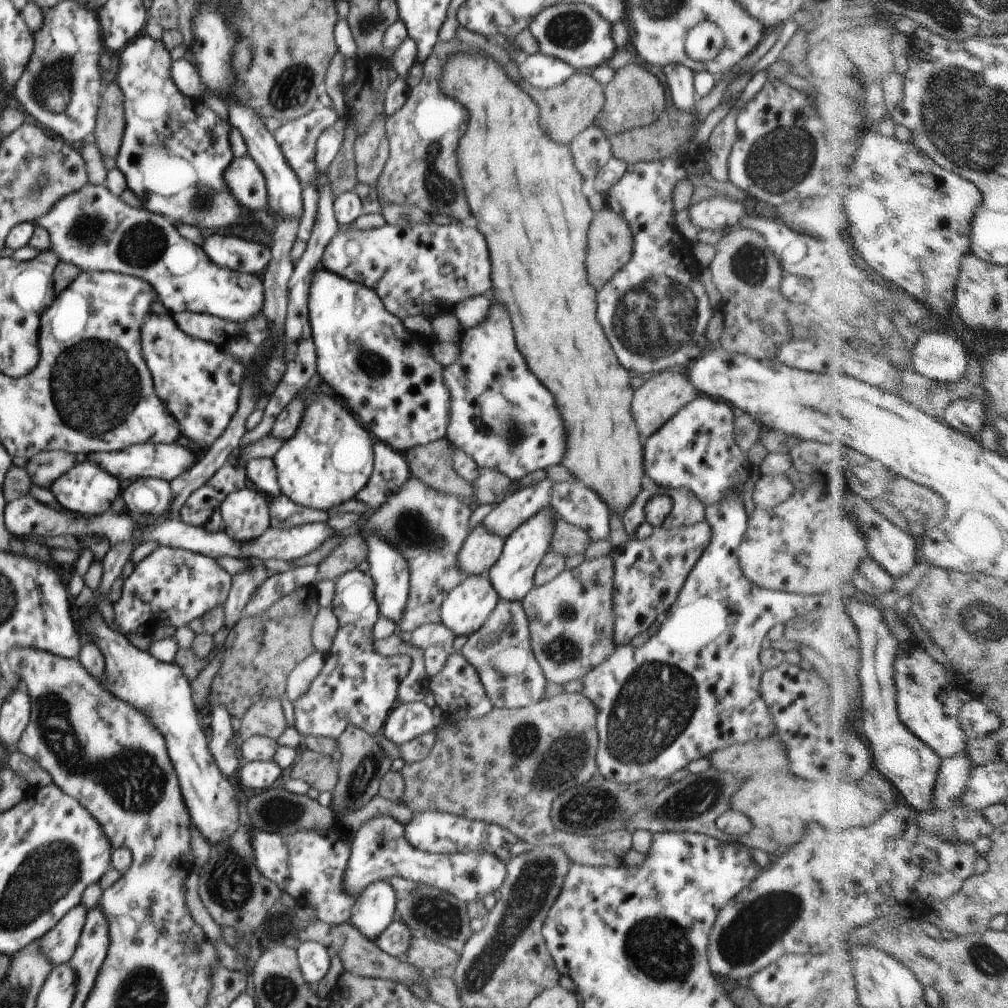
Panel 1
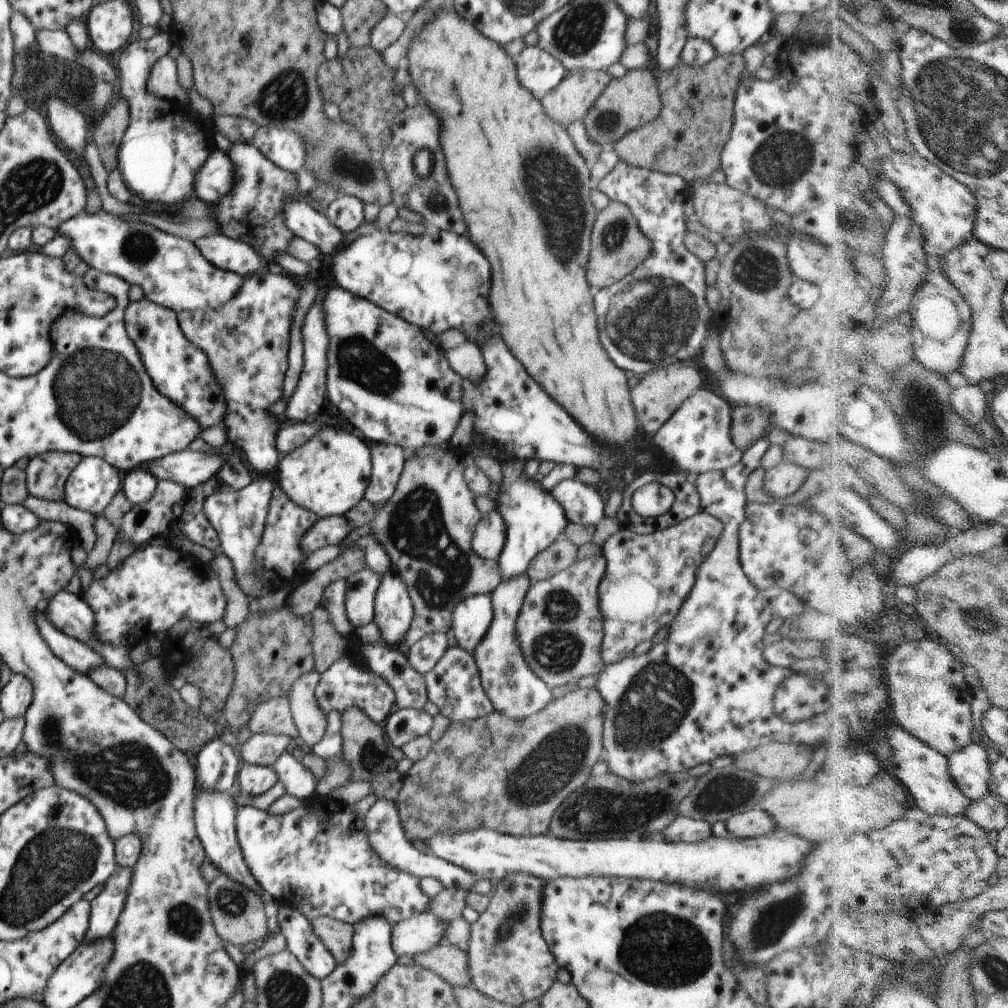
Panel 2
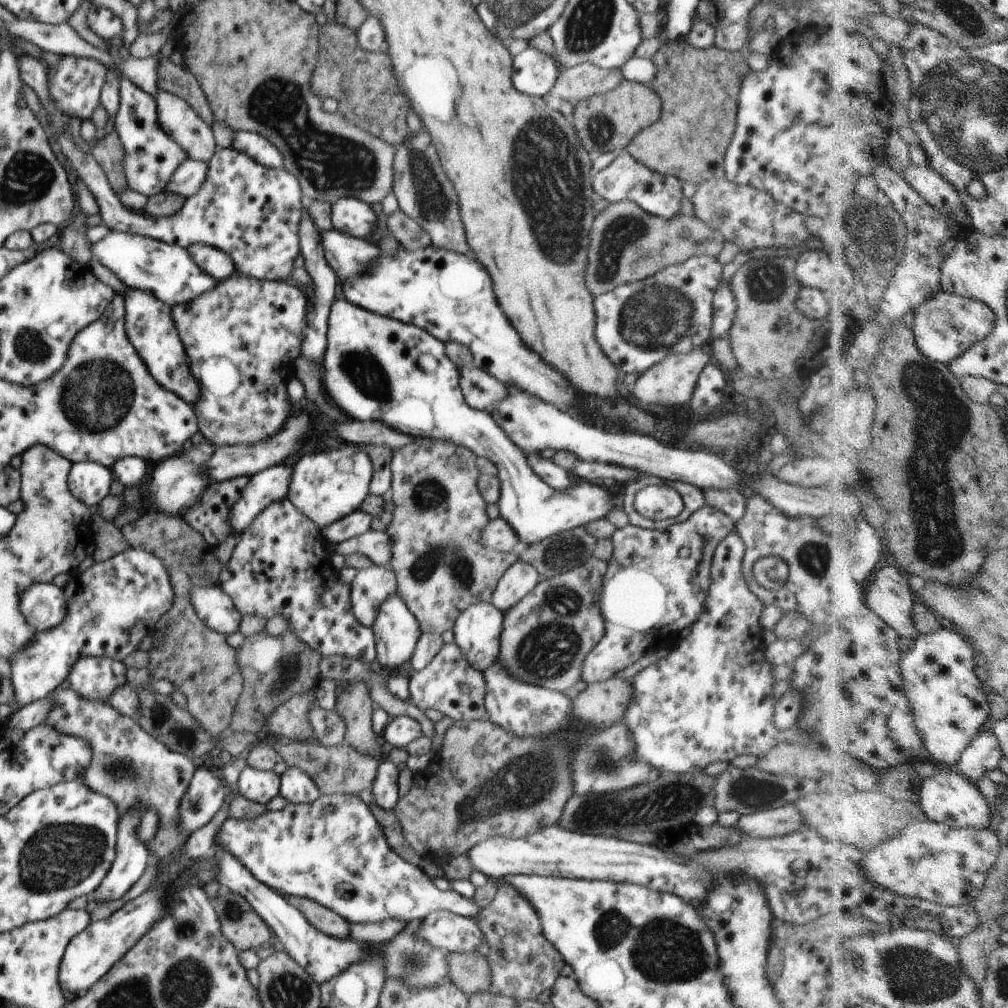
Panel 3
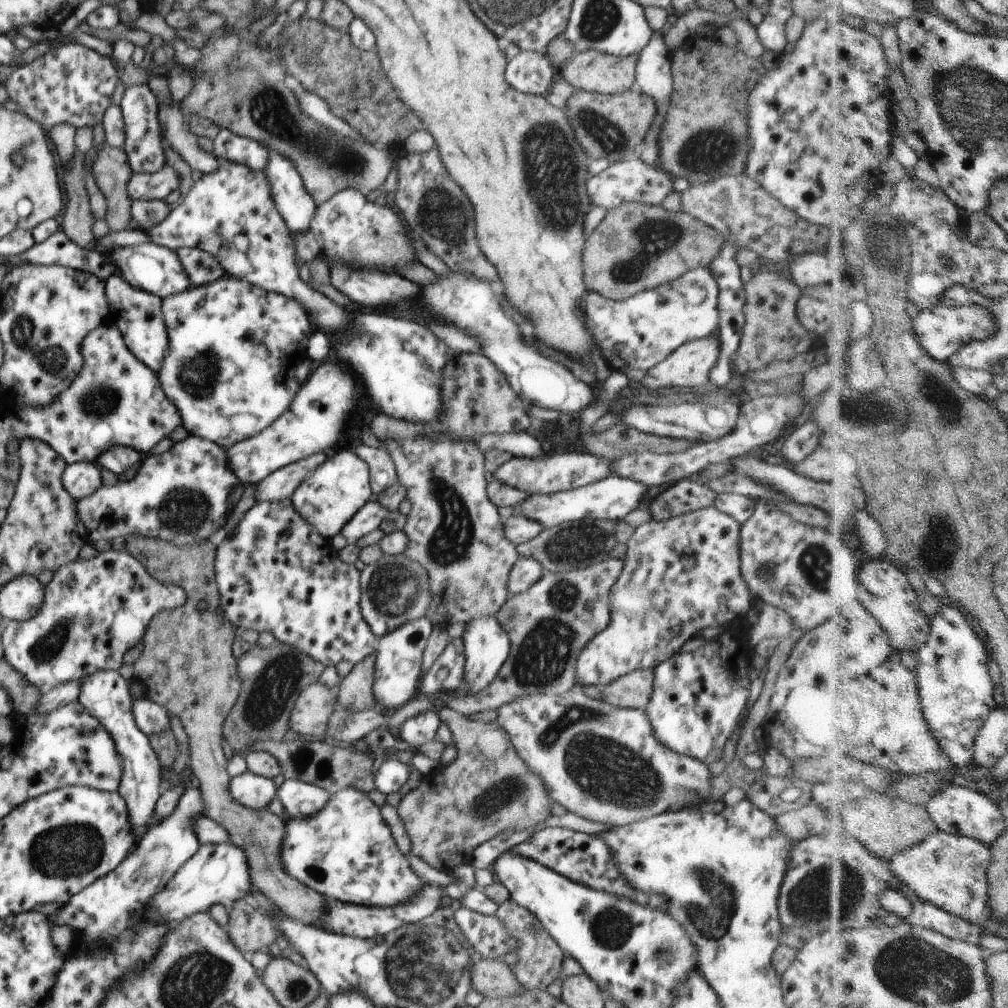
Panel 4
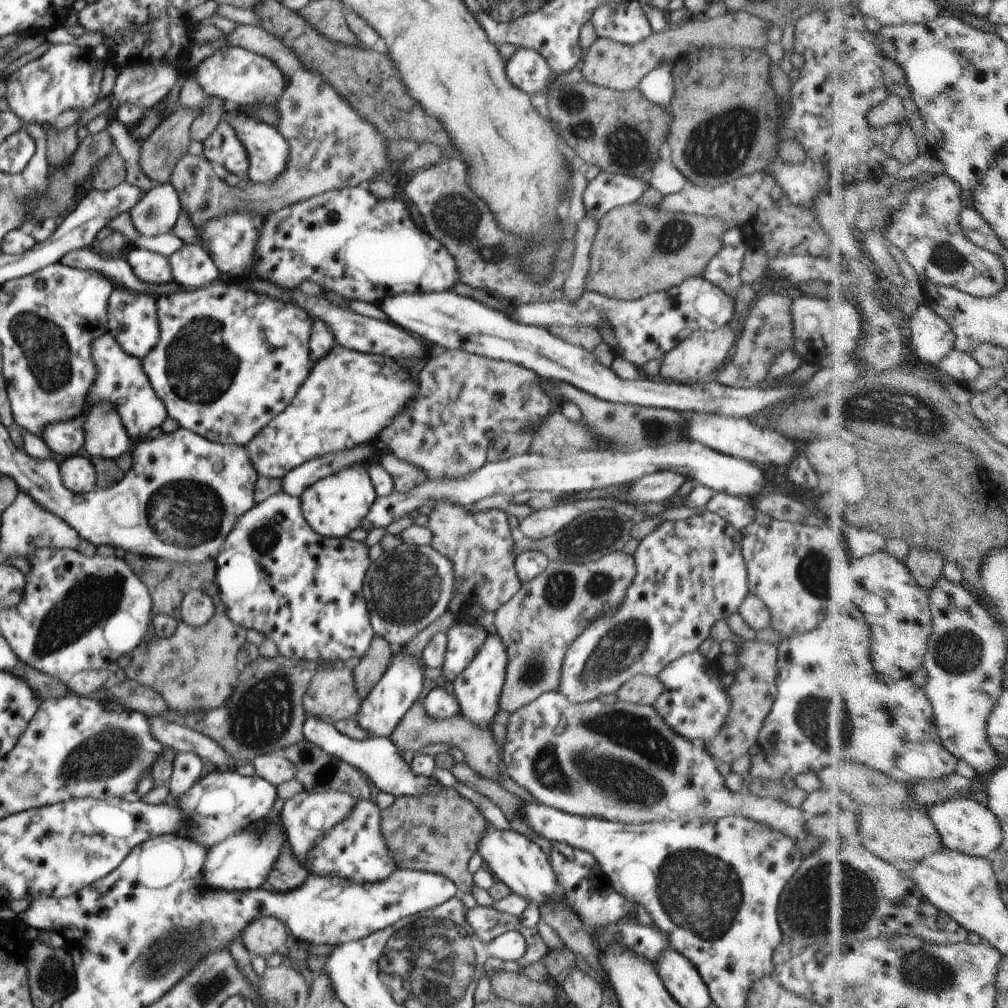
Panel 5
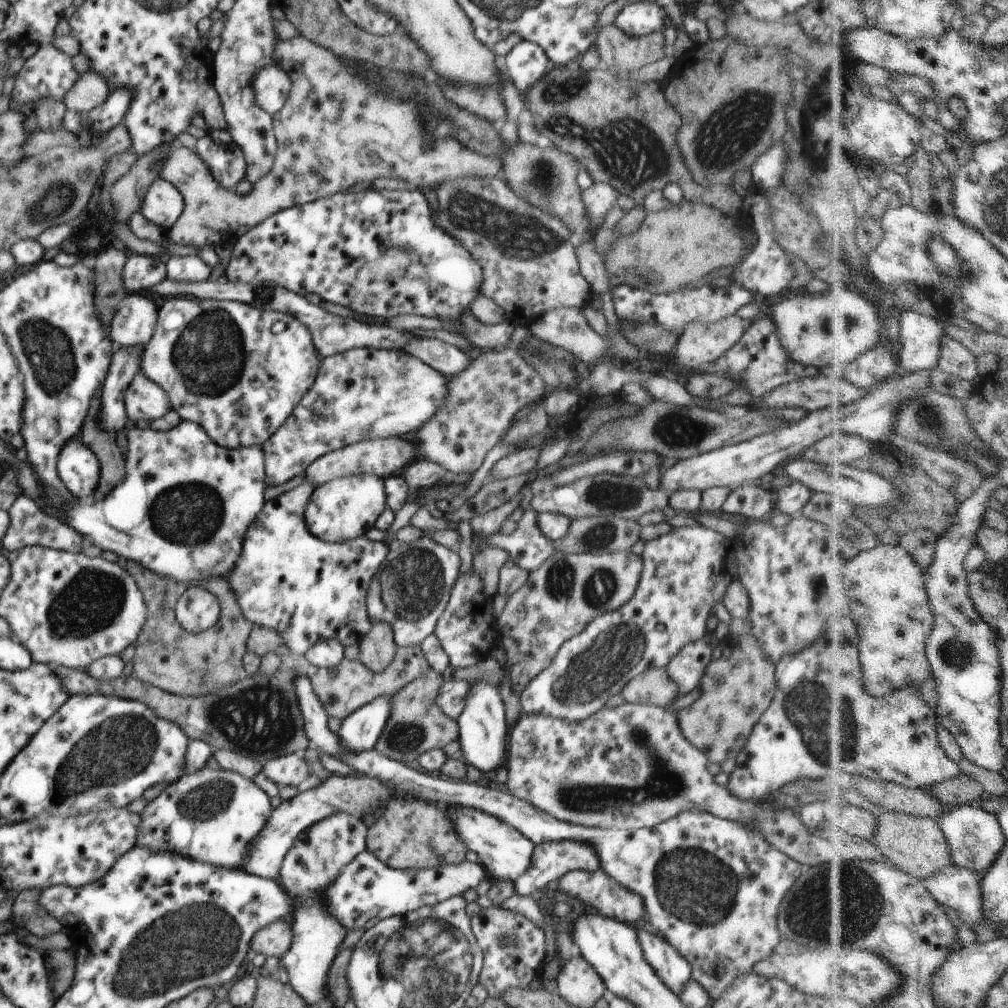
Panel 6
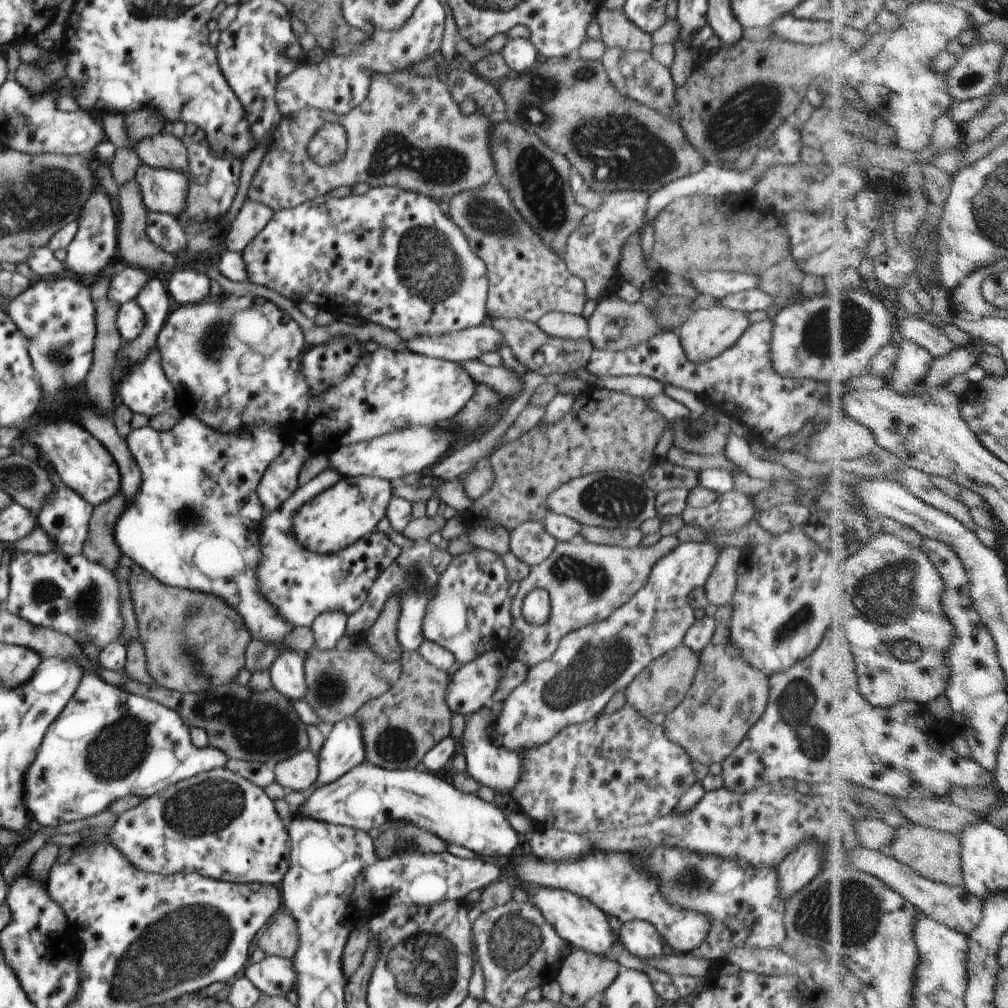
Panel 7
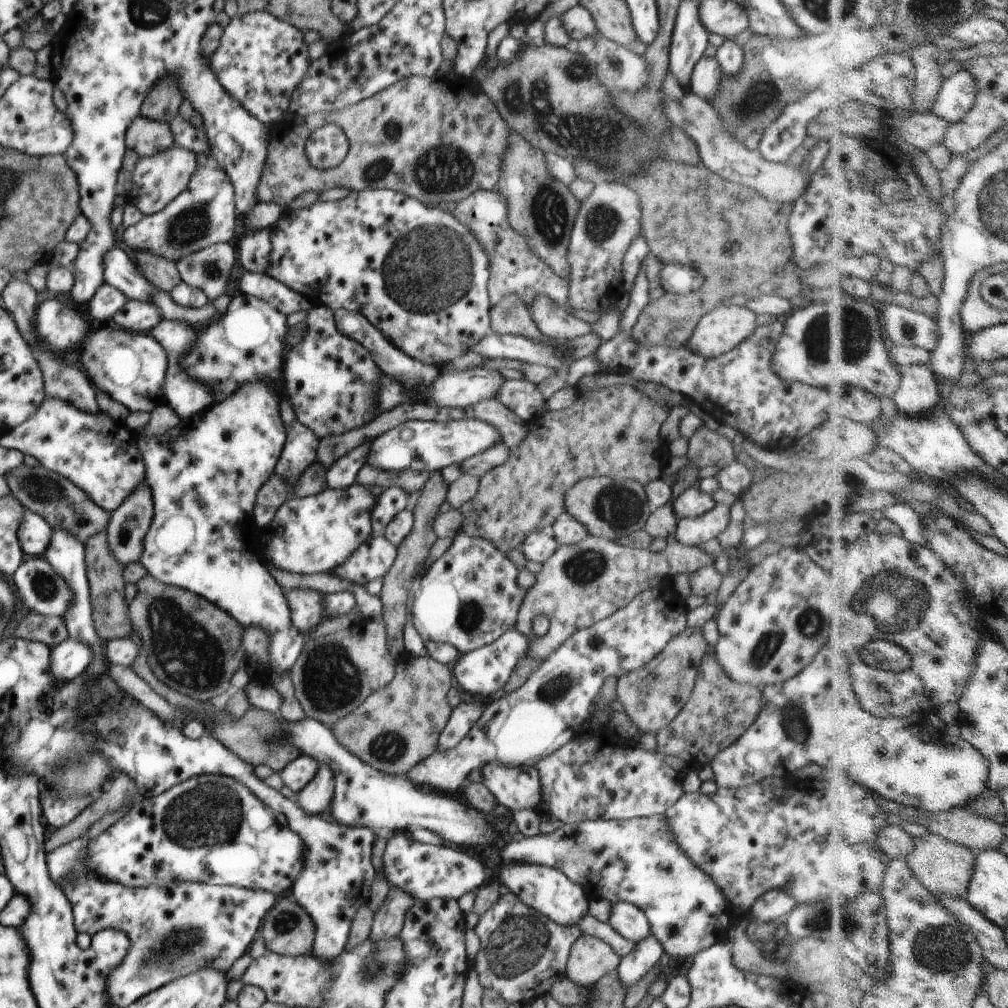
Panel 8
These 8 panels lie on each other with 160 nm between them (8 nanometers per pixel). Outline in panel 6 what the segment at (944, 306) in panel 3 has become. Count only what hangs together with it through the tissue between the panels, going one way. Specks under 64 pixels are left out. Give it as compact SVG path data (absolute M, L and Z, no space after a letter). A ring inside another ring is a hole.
M907 308L902 313L901 321L902 346L898 353L901 366L910 373L938 368L941 363L941 340L948 335L941 325L944 320L940 320L940 316L926 316Z

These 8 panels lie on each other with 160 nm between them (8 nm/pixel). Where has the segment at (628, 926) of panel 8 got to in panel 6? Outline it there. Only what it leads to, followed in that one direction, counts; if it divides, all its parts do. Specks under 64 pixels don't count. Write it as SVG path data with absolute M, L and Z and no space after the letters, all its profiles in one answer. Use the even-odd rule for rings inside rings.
M646 924L637 926L636 932L644 958L660 977L660 980L677 995L692 979L690 963L664 937L653 932Z

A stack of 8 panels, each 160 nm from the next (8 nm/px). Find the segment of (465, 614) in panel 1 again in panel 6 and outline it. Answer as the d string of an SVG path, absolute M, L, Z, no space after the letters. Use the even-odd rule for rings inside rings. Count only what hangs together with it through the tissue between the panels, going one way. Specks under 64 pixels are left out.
M486 680L476 681L465 700L462 714L456 720L463 751L462 759L467 765L474 766L482 772L496 772L506 764L509 731L504 716L504 704L498 691L496 686Z

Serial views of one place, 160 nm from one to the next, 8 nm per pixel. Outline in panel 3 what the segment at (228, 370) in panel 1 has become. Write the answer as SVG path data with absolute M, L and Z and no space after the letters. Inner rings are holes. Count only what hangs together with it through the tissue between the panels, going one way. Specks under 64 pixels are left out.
M128 288L122 296L127 337L148 368L148 372L158 381L158 384L193 406L199 399L200 387L190 374L186 350L171 317L171 306L140 289Z

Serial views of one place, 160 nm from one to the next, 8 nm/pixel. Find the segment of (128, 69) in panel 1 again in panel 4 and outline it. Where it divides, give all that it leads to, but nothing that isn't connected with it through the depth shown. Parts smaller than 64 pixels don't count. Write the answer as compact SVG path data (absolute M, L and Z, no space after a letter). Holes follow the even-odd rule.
M132 85L125 88L119 107L124 121L124 151L129 158L131 172L153 173L162 168L165 158L161 147L161 126L159 123L159 107L156 97L148 85Z

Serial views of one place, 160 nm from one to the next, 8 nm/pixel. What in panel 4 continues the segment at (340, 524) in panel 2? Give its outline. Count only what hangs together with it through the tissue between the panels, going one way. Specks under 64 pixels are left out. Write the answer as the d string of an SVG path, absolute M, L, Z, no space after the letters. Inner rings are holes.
M373 497L344 524L341 533L349 543L356 543L362 536L366 536L366 534L379 528L388 513L388 508L382 508Z

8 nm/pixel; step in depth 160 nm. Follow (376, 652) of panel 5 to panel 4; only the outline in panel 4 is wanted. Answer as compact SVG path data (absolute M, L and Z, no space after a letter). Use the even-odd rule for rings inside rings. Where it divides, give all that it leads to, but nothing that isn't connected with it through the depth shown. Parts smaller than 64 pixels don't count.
M372 652L362 662L354 664L351 672L339 685L337 702L349 711L376 708L373 684L376 653Z

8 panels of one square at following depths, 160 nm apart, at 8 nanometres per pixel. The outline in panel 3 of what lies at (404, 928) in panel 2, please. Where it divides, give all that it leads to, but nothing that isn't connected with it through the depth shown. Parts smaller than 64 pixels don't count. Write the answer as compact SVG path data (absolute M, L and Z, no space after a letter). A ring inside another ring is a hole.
M434 911L423 921L419 939L451 953L473 953L485 940L477 918Z

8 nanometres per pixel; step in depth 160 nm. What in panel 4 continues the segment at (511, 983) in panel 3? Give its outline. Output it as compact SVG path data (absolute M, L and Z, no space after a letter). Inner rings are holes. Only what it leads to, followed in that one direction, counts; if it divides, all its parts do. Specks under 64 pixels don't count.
M510 898L499 905L494 915L505 924L504 928L518 944L516 954L519 960L511 966L511 969L516 980L524 986L525 991L546 991L557 978L563 977L561 965L566 956L560 946L550 937L550 934L542 928L542 923L530 911L522 908Z

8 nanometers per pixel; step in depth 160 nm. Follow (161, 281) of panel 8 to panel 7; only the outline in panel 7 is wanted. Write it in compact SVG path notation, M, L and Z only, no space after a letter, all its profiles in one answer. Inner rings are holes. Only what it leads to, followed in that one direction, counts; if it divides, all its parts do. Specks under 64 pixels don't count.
M136 182L126 183L119 189L119 208L121 214L118 218L119 222L119 235L118 235L118 258L126 260L128 264L134 267L140 267L152 275L158 275L163 277L169 277L174 270L174 264L176 264L176 256L167 253L164 249L161 249L156 245L146 233L146 216L147 208L143 203L141 190L139 184Z

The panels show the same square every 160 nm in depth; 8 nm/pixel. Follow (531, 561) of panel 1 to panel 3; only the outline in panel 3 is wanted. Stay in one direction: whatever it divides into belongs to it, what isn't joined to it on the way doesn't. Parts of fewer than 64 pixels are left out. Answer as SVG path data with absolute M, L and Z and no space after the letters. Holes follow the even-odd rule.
M335 300L332 303L328 317L328 342L323 356L322 384L325 394L334 398L334 402L354 421L380 421L415 437L432 438L432 440L451 441L454 445L469 448L478 457L491 460L499 470L501 495L498 506L500 516L504 517L518 535L520 547L528 546L560 532L587 525L604 519L614 508L612 499L616 496L614 490L606 490L598 484L590 484L586 479L572 478L572 482L562 490L546 484L533 470L525 454L508 438L508 435L498 426L486 411L473 409L466 404L459 385L459 369L444 351L444 342L434 338L423 328L413 324L385 317L359 306L350 301ZM428 354L436 360L434 372L424 372L418 366L418 356Z

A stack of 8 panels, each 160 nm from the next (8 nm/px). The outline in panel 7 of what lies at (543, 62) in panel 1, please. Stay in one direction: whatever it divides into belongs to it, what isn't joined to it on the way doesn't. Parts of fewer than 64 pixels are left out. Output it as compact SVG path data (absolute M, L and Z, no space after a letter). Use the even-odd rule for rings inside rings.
M525 38L509 39L500 53L515 74L532 68L541 58L534 43Z

